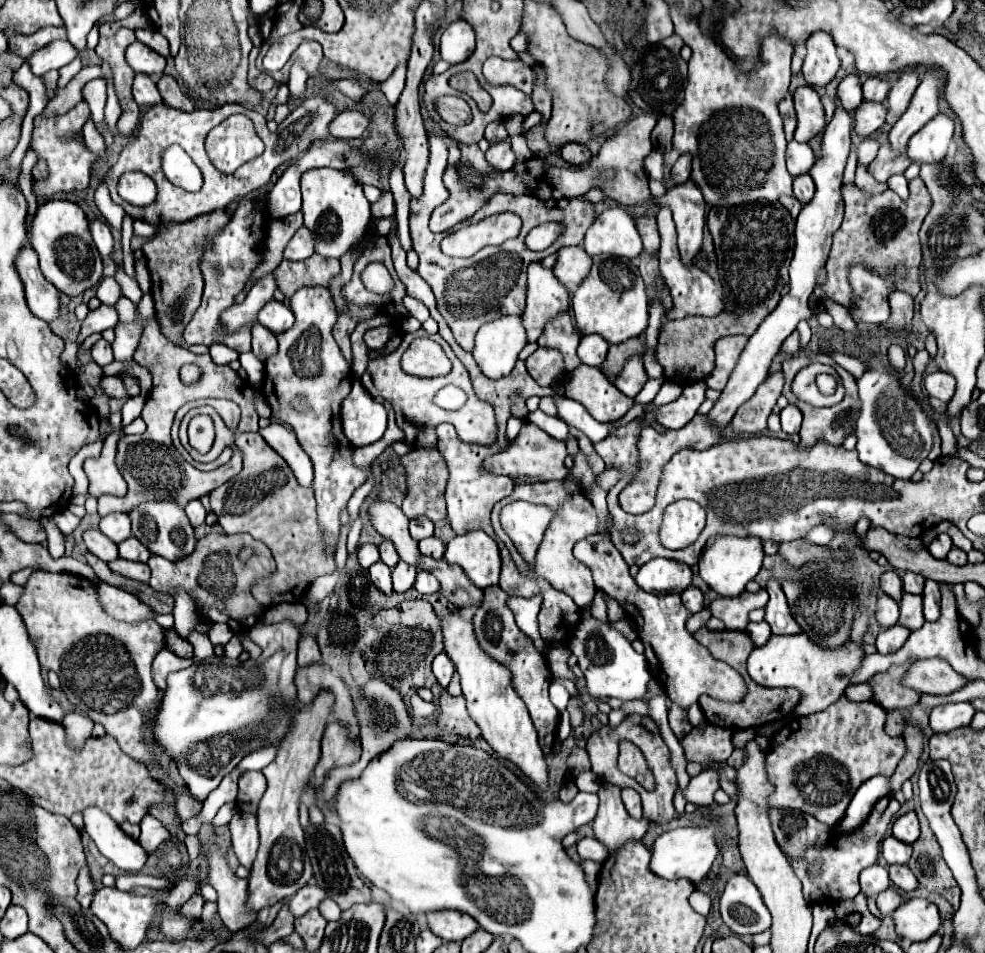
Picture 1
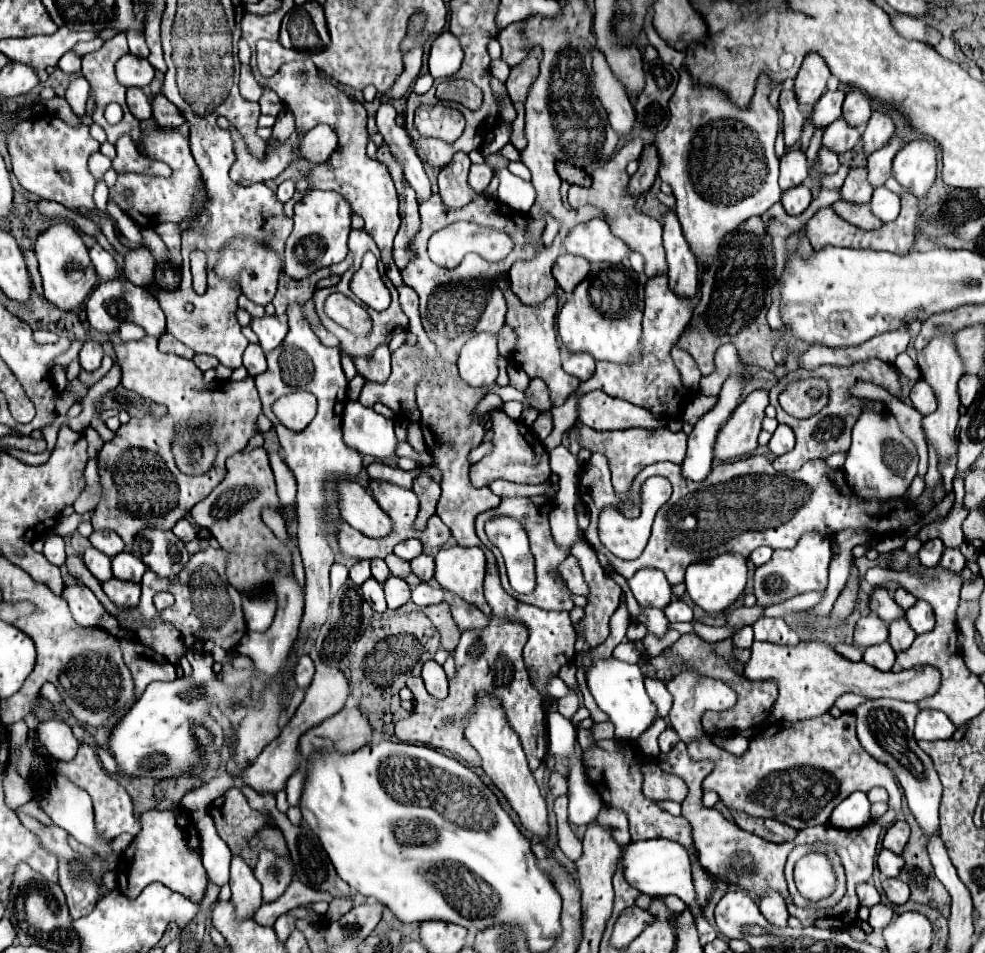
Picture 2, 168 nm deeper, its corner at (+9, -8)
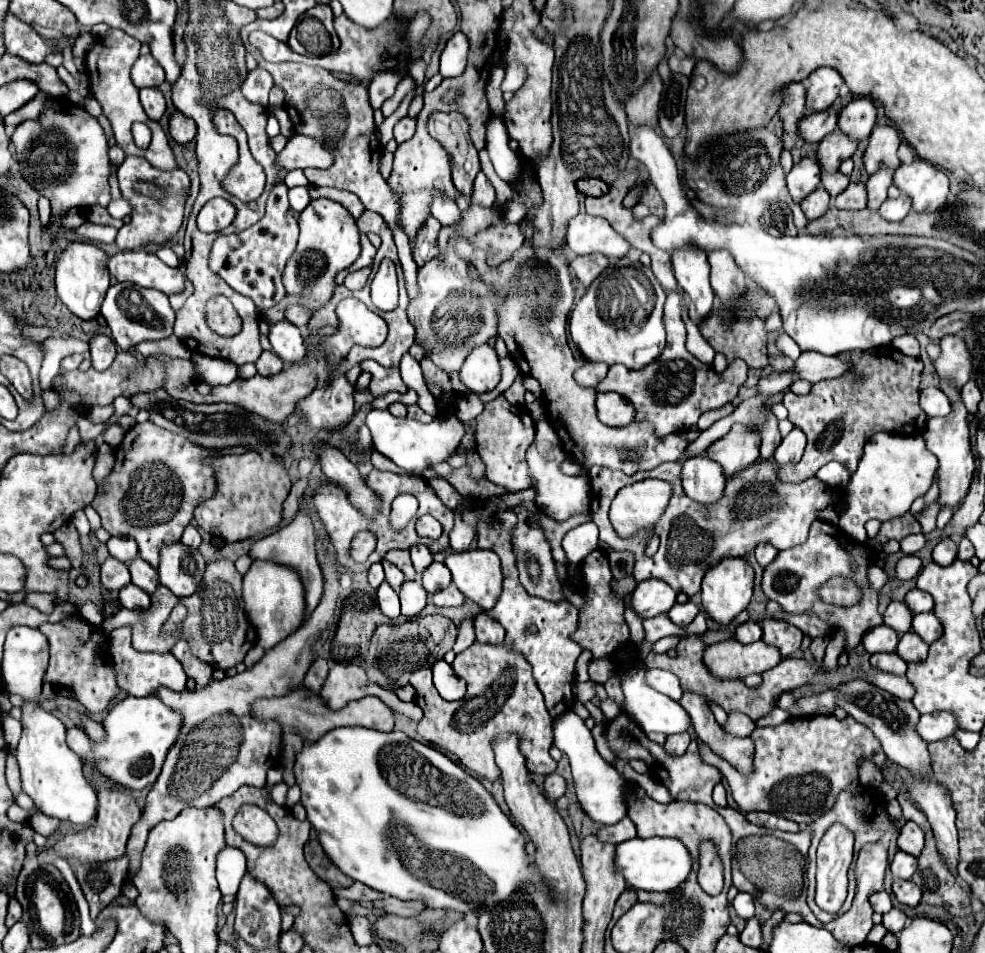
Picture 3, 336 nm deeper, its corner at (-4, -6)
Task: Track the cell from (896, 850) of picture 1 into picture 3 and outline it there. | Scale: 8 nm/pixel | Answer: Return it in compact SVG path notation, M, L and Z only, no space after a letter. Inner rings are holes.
M897 851L893 861L891 861L891 873L899 879L909 879L917 869L917 859L909 853L903 853L903 851Z

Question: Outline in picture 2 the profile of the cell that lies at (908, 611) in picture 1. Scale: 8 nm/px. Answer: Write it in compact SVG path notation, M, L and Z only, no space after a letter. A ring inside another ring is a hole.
M906 617L896 619L894 623L890 623L890 637L888 637L888 641L890 641L890 645L892 645L892 649L894 649L896 653L898 653L898 651L906 651L906 649L912 645L914 637L916 637L916 633L914 633L912 627L908 625Z

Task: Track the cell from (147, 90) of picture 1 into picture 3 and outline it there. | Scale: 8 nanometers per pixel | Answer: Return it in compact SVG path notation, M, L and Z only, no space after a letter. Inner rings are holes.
M149 87L141 89L141 103L143 103L145 113L151 119L159 121L163 117L163 113L165 113L165 99L163 99L159 89L149 89Z

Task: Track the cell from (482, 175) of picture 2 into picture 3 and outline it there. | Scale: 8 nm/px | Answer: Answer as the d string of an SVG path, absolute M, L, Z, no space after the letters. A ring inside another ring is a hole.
M483 171L477 173L475 177L475 185L473 185L473 195L471 195L471 203L473 205L483 205L483 207L491 207L495 201L495 189L489 183L489 179L485 177Z

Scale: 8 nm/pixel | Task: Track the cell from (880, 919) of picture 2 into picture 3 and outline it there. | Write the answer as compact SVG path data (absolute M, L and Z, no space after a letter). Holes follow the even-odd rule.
M891 909L889 913L885 913L883 915L883 925L885 925L885 929L889 931L889 933L899 933L901 929L903 929L903 925L905 925L905 913L903 911L899 911L899 909Z

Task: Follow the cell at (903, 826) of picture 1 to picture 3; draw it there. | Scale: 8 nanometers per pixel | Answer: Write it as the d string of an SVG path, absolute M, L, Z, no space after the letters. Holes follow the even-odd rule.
M907 821L899 833L897 843L899 843L901 851L907 851L909 855L919 857L919 853L923 851L923 831L919 829L917 823Z

